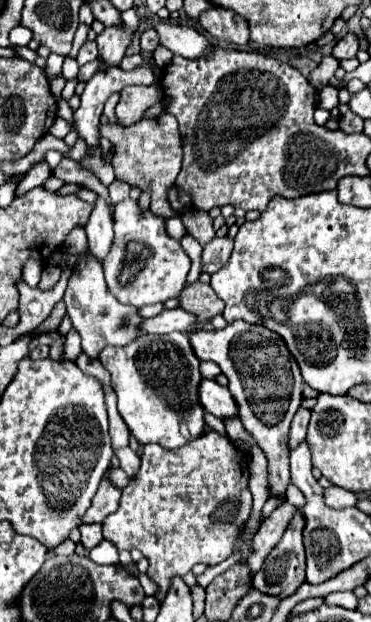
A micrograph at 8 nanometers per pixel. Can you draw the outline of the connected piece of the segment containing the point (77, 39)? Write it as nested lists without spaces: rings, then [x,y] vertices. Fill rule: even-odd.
[[[83,23],[79,24],[78,29],[74,36],[71,52],[69,52],[69,56],[71,56],[71,58],[75,58],[75,56],[77,56],[77,50],[79,50],[81,46],[85,43],[87,35],[90,30],[91,30],[90,26]]]

